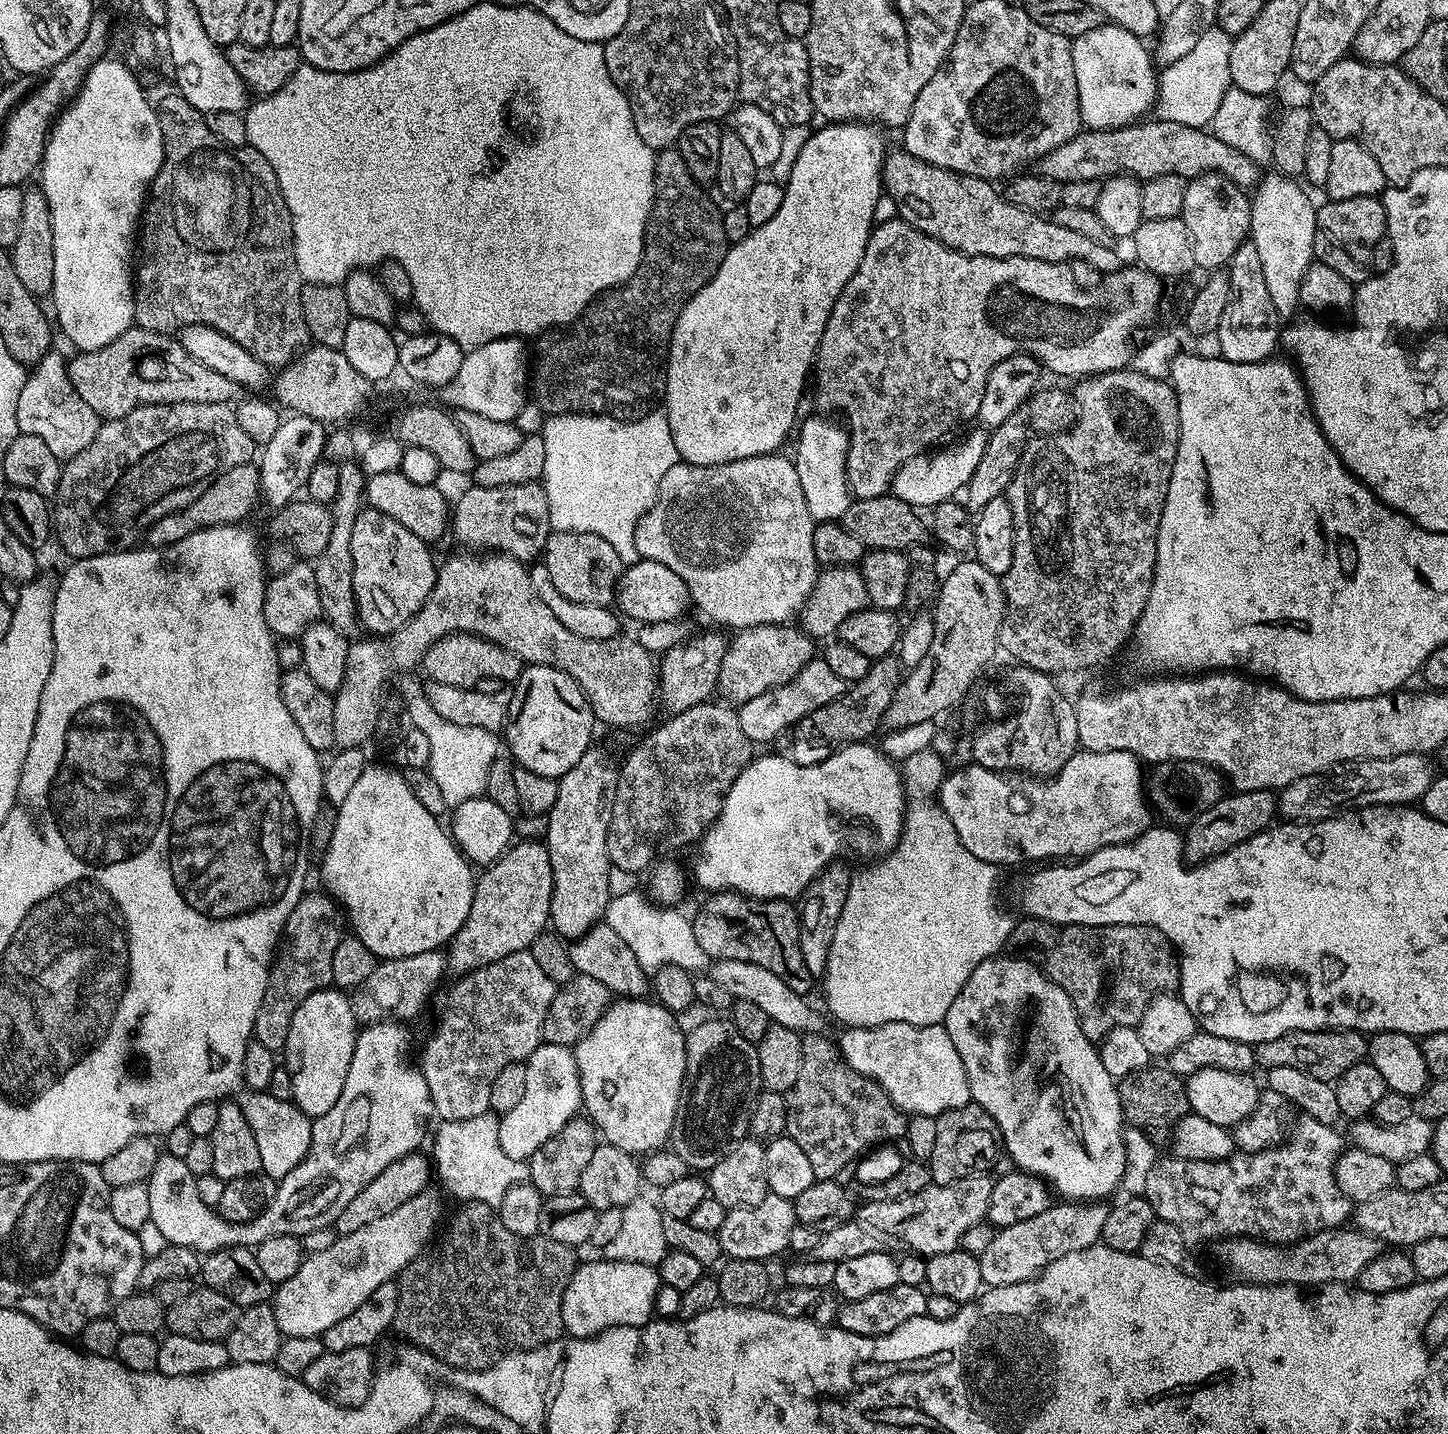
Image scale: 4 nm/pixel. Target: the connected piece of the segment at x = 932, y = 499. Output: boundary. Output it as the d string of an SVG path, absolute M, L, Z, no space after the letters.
M979 426L973 428L973 432L957 444L940 446L925 455L906 461L892 479L891 495L902 498L902 502L917 510L931 510L937 504L959 497L967 489L974 470L978 470L978 462L982 462L982 450L986 450L988 441L988 432L985 429Z

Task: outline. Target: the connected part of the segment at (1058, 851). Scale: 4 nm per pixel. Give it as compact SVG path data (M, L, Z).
M1077 750L1070 758L1070 762L1066 762L1066 766L1062 766L1060 772L1045 780L1023 774L995 772L989 768L984 768L981 764L968 762L965 768L960 768L957 772L949 771L945 775L944 781L940 784L938 803L940 809L946 814L946 818L950 818L950 822L954 824L954 830L958 832L958 838L962 842L962 846L966 846L966 850L970 850L970 854L974 854L974 858L982 858L982 862L990 862L997 866L1003 866L1003 864L1024 864L1027 860L1060 862L1065 858L1083 858L1089 856L1090 853L1102 850L1106 846L1129 844L1131 840L1136 840L1142 833L1147 832L1149 828L1153 827L1153 813L1145 802L1146 776L1143 771L1140 773L1140 768L1142 768L1141 761L1128 752L1085 752L1083 750Z

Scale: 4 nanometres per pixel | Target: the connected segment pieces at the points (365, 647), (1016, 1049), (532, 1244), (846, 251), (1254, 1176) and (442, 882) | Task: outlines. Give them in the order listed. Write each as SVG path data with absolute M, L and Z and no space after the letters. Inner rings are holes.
M464 554L468 556L452 556L445 564L439 565L436 581L430 590L430 594L426 598L426 602L420 607L413 616L411 616L400 629L396 632L390 632L387 636L379 638L364 638L368 640L353 639L348 645L348 653L346 654L346 678L342 678L342 686L339 692L334 696L334 738L337 745L343 748L359 748L366 745L368 739L372 740L375 730L376 721L382 715L380 703L384 700L384 687L388 684L388 679L395 672L408 672L411 668L419 669L421 667L426 650L430 650L430 646L434 646L434 642L438 642L444 636L449 636L452 632L471 632L473 636L481 636L490 642L494 642L498 646L502 646L506 650L510 650L513 654L520 657L525 665L529 664L545 664L546 666L554 666L558 670L562 670L566 674L570 674L570 678L574 678L579 682L580 689L586 694L586 698L592 707L593 717L597 721L600 720L604 724L609 724L612 728L640 728L643 724L651 725L653 723L652 715L656 712L656 704L658 708L658 660L653 653L646 650L646 646L642 646L639 639L632 640L627 634L621 634L614 638L606 638L605 640L591 640L590 638L582 638L578 634L574 634L574 630L566 630L566 626L562 626L562 622L558 622L558 618L554 618L554 614L550 611L550 606L546 606L546 602L542 602L542 598L538 598L538 594L534 590L534 582L532 581L532 573L521 561L516 560L513 556L503 554Z
M1001 954L992 956L970 978L966 978L966 986L954 998L954 1006L946 1014L943 1023L944 1029L950 1034L950 1042L958 1050L962 1058L962 1066L966 1066L966 1074L970 1082L971 1103L977 1104L986 1114L990 1114L996 1123L996 1129L1000 1132L1002 1148L1006 1155L1013 1160L1015 1167L1021 1172L1029 1172L1039 1180L1049 1185L1057 1197L1068 1202L1100 1202L1112 1191L1121 1187L1121 1180L1125 1170L1124 1131L1126 1121L1122 1114L1122 1106L1118 1098L1117 1081L1110 1074L1106 1074L1106 1066L1102 1066L1102 1058L1094 1047L1093 1041L1086 1038L1086 1034L1080 1025L1078 1014L1072 1005L1072 999L1049 978L1043 967L1037 966L1031 960L1025 960L1015 954Z
M464 1202L459 1207L448 1229L447 1224L443 1229L444 1237L442 1232L431 1247L400 1273L395 1331L400 1331L409 1345L436 1356L442 1363L471 1372L489 1368L509 1352L525 1352L561 1339L562 1294L566 1294L566 1286L578 1267L573 1245L540 1236L522 1238L510 1234L493 1205Z
M828 122L817 132L813 131L808 141L798 150L798 158L790 170L787 180L783 181L784 197L782 206L774 213L770 222L755 225L752 232L742 242L731 245L722 258L722 266L689 298L686 306L680 311L678 322L672 331L672 340L668 343L668 373L664 379L662 411L668 415L670 434L674 434L674 446L678 450L681 461L694 466L718 466L726 462L752 462L755 456L768 456L776 452L784 444L784 439L793 435L798 424L796 411L800 408L800 399L804 396L804 383L809 383L810 373L816 363L816 351L822 338L822 330L826 330L826 322L830 318L830 310L834 302L838 302L838 294L854 278L858 270L858 262L862 262L862 254L866 254L866 242L870 238L876 224L874 206L878 206L878 198L882 194L882 177L884 174L885 133L871 122Z
M1301 1115L1286 1142L1261 1152L1237 1151L1225 1160L1214 1162L1179 1160L1174 1155L1169 1155L1168 1160L1157 1158L1147 1175L1143 1197L1150 1202L1159 1219L1182 1230L1182 1238L1189 1246L1204 1244L1207 1240L1219 1242L1225 1238L1251 1238L1281 1246L1305 1240L1324 1228L1347 1225L1354 1212L1352 1201L1338 1190L1336 1181L1336 1163L1346 1147L1345 1137L1340 1137L1336 1130L1333 1125Z
M374 762L369 763L367 768L362 770L361 778L358 782L354 782L346 800L336 808L334 838L330 838L330 846L323 860L318 864L320 880L324 883L323 891L340 905L351 931L362 942L362 946L366 946L366 950L373 952L381 961L410 958L410 954L426 954L443 949L458 934L462 922L466 922L466 914L470 914L470 902L474 898L476 889L474 868L460 853L455 840L446 831L445 825L443 828L440 823L437 817L430 814L430 810L426 810L426 806L422 806L422 802L418 802L418 798L414 798L414 790L410 790L403 771L395 772L384 764L374 764Z

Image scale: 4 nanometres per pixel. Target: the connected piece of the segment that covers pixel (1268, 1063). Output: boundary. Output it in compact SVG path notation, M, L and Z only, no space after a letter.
M1351 1030L1291 1032L1282 1034L1282 1038L1255 1045L1256 1062L1264 1070L1274 1066L1294 1066L1294 1070L1302 1070L1302 1074L1310 1074L1310 1078L1335 1082L1339 1076L1346 1074L1346 1070L1350 1070L1350 1066L1365 1063L1368 1042L1369 1037L1365 1033Z

